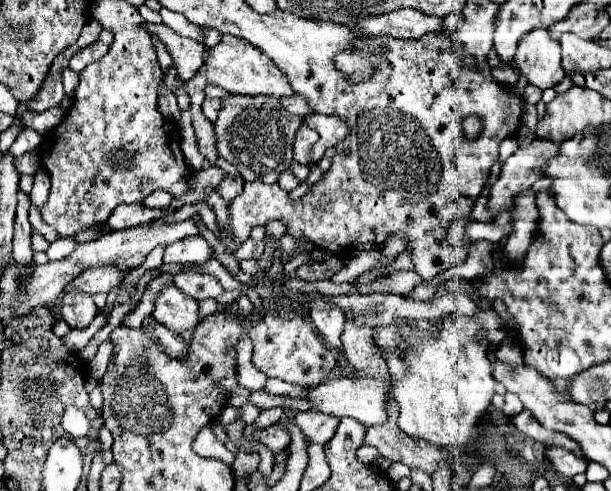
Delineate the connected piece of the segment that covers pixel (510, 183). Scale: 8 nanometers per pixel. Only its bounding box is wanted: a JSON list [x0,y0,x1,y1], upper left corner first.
[490,138,558,216]

